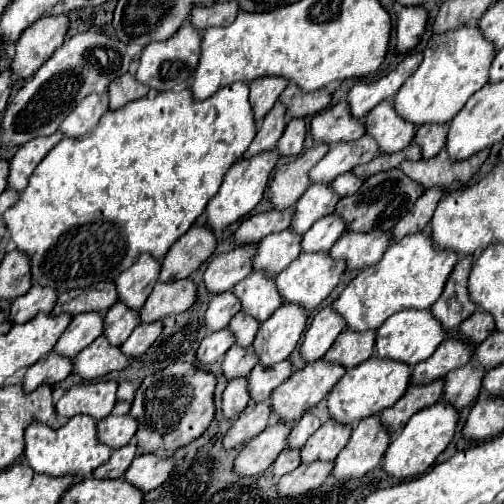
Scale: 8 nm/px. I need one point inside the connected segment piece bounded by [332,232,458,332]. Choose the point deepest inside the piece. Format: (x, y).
(412, 274)

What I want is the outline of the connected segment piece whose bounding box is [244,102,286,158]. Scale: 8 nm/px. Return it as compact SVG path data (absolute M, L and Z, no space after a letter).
M276 102L274 108L266 114L264 122L260 124L258 134L256 134L256 138L252 140L250 148L244 152L244 156L250 158L250 156L254 156L254 154L258 154L258 152L276 148L280 136L284 134L284 128L286 128L286 108L284 108L280 102Z

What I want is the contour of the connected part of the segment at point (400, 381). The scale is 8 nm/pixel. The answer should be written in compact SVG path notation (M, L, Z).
M374 356L358 364L354 370L346 370L344 378L328 394L328 410L332 420L342 424L356 424L356 420L380 414L382 410L394 406L404 396L410 384L410 374L410 368L398 366L398 362L378 362Z

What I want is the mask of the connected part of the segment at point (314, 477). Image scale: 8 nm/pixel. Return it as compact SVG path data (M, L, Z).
M312 462L312 464L300 464L290 474L282 476L278 482L278 494L282 496L296 496L306 490L318 488L326 476L332 472L332 462Z

